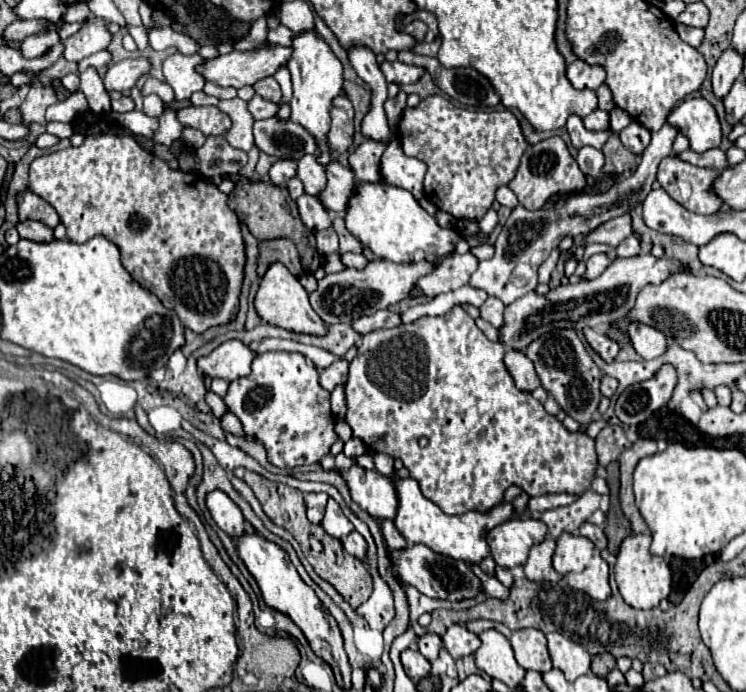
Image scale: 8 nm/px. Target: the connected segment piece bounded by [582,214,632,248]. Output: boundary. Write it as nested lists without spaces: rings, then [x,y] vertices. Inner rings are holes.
[[[622,214],[618,218],[612,218],[610,222],[604,222],[602,226],[598,226],[598,230],[588,232],[588,236],[582,240],[582,246],[588,246],[592,242],[602,242],[602,244],[610,244],[616,248],[630,234],[632,234],[630,214]]]

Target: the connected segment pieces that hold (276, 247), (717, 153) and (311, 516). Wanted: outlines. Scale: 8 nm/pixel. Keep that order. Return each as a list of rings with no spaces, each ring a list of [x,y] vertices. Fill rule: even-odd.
[[[276,238],[276,240],[266,240],[260,242],[260,260],[258,260],[258,276],[262,278],[274,262],[282,262],[296,278],[302,278],[302,262],[298,256],[298,250],[292,240],[286,238]]]
[[[712,148],[712,150],[706,150],[702,154],[692,152],[692,150],[684,150],[680,154],[680,158],[686,158],[686,162],[690,162],[694,166],[700,166],[700,168],[714,168],[714,170],[726,170],[726,168],[730,168],[726,152],[720,150],[720,148]]]
[[[306,494],[306,508],[308,508],[308,520],[312,524],[320,524],[324,518],[324,510],[326,510],[326,502],[328,502],[328,494]]]

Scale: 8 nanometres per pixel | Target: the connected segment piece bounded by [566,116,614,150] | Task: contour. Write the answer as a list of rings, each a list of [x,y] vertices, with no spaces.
[[[570,116],[568,118],[568,124],[566,124],[566,130],[570,134],[570,140],[572,140],[572,146],[576,150],[584,148],[584,146],[592,146],[592,148],[602,148],[608,138],[614,134],[613,130],[610,128],[606,131],[601,131],[596,134],[596,132],[590,132],[584,128],[582,120],[578,116]]]

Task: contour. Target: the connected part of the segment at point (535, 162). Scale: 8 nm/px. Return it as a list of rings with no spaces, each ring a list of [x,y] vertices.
[[[550,136],[534,146],[528,146],[528,150],[524,152],[524,156],[520,160],[516,176],[508,184],[508,188],[516,194],[518,202],[522,206],[526,206],[528,210],[540,210],[550,200],[560,198],[564,194],[578,192],[584,186],[586,186],[586,176],[580,172],[578,162],[570,156],[568,148],[560,136]]]

